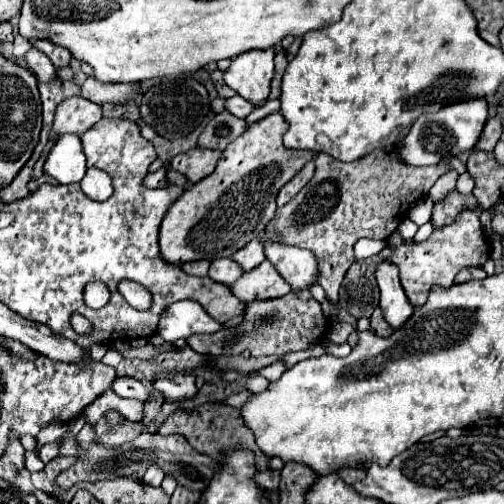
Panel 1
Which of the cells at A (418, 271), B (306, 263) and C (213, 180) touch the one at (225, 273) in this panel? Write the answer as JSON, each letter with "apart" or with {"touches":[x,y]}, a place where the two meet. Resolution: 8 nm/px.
{"A":"apart","B":"apart","C":{"touches":[221,257]}}

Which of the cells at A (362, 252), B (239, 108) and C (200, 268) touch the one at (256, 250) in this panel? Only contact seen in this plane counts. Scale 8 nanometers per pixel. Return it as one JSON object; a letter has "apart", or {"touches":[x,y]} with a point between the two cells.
{"A":"apart","B":"apart","C":"apart"}

